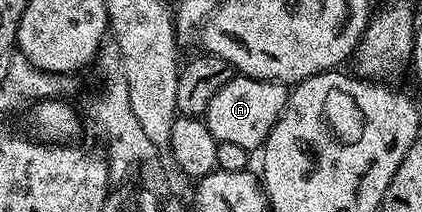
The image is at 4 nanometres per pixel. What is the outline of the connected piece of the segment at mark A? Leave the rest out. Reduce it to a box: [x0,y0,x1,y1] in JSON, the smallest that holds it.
[205,76,288,152]

